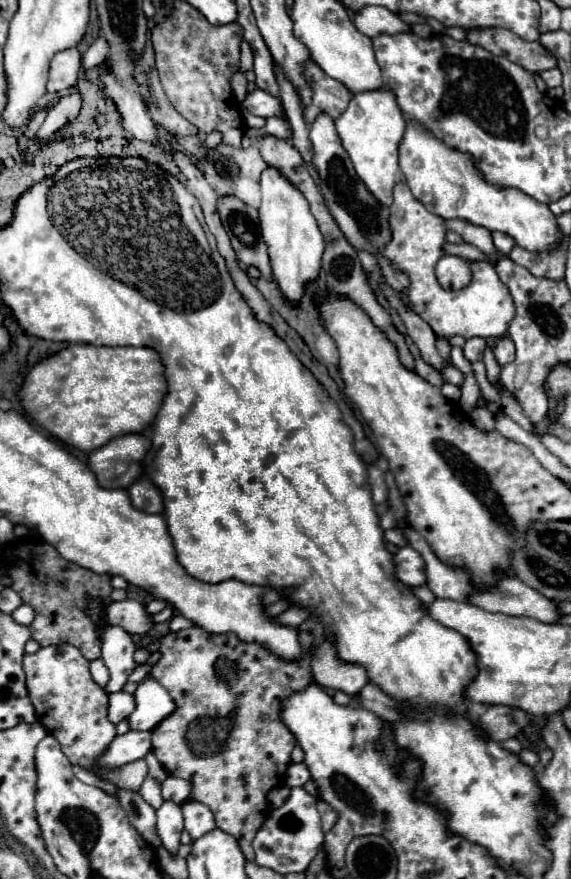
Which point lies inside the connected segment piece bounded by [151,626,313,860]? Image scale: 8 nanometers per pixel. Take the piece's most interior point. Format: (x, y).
(221, 687)

